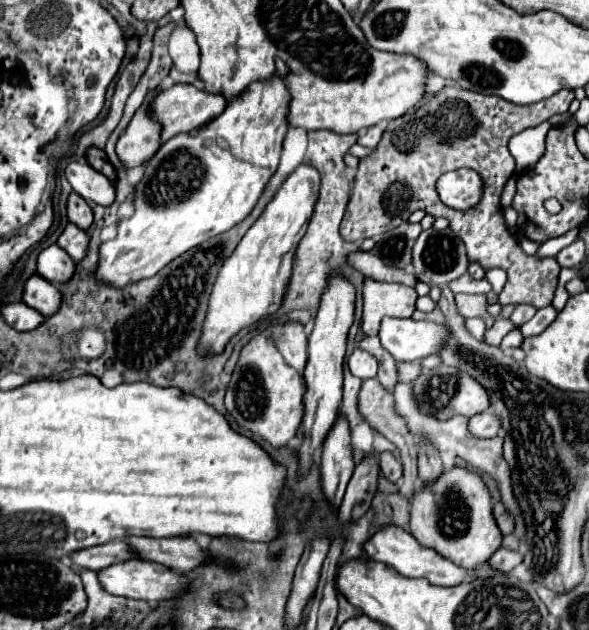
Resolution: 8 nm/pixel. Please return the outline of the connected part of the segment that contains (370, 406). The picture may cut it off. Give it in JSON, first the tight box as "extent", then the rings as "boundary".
{"extent":[358,378,418,500],"boundary":[[[376,378],[372,380],[364,380],[362,386],[360,386],[360,392],[358,392],[358,412],[362,414],[362,418],[376,430],[380,432],[382,436],[386,436],[390,442],[394,442],[400,450],[400,460],[404,464],[404,476],[402,476],[402,486],[400,486],[400,494],[408,500],[412,500],[414,496],[414,488],[416,488],[416,482],[418,482],[418,466],[416,466],[416,458],[418,458],[418,452],[416,452],[416,444],[414,444],[414,438],[408,434],[408,428],[404,424],[404,420],[394,412],[394,400],[392,400],[392,394],[388,390],[384,390],[384,386],[380,386],[380,382]]]}

